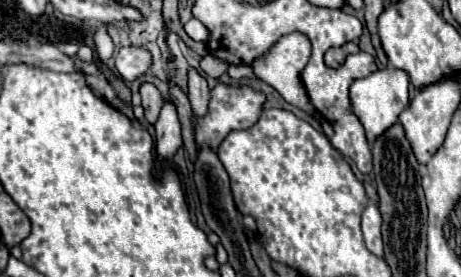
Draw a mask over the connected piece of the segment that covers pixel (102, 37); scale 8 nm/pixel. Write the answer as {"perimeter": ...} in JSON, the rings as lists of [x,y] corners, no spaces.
{"perimeter":[[[101,27],[95,33],[95,51],[97,51],[97,57],[101,61],[107,61],[113,55],[113,43],[111,43],[111,37],[107,35],[107,29],[105,27]]]}

